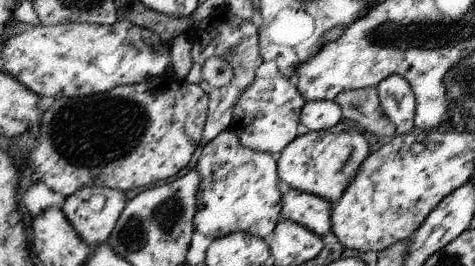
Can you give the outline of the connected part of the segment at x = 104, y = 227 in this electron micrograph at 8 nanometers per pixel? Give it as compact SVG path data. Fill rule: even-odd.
M85 187L68 197L63 210L82 238L90 246L97 248L110 238L127 206L127 196L120 190L109 190L109 187Z

